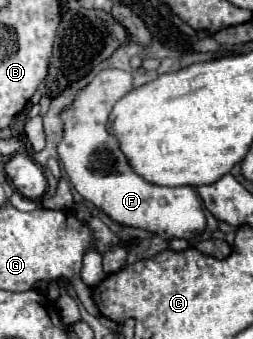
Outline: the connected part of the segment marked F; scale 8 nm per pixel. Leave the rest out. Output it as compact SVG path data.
M104 69L76 93L72 105L60 111L60 119L64 123L64 137L58 143L60 163L74 189L86 201L102 209L114 223L132 229L146 229L162 239L190 239L206 227L202 203L194 187L160 187L148 183L144 177L134 173L128 157L120 151L116 135L106 127L112 105L130 89L134 89L132 73L122 69Z

